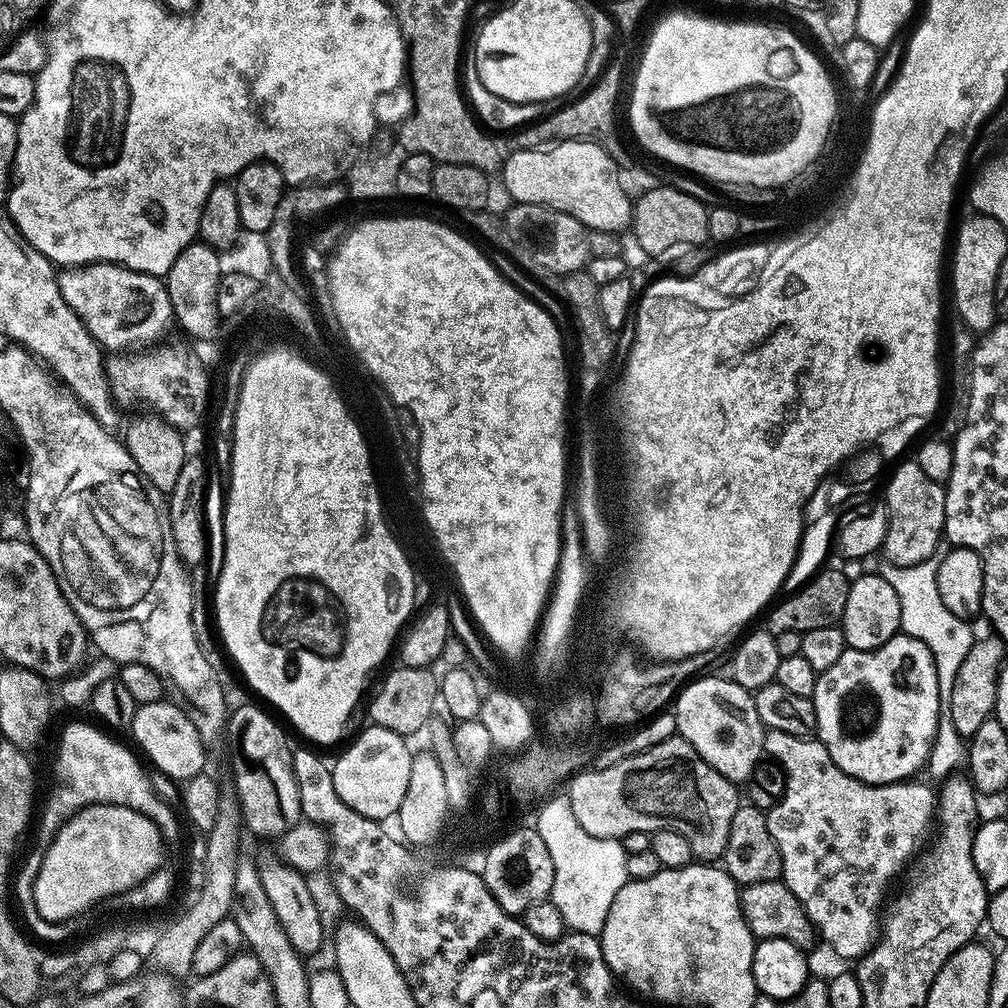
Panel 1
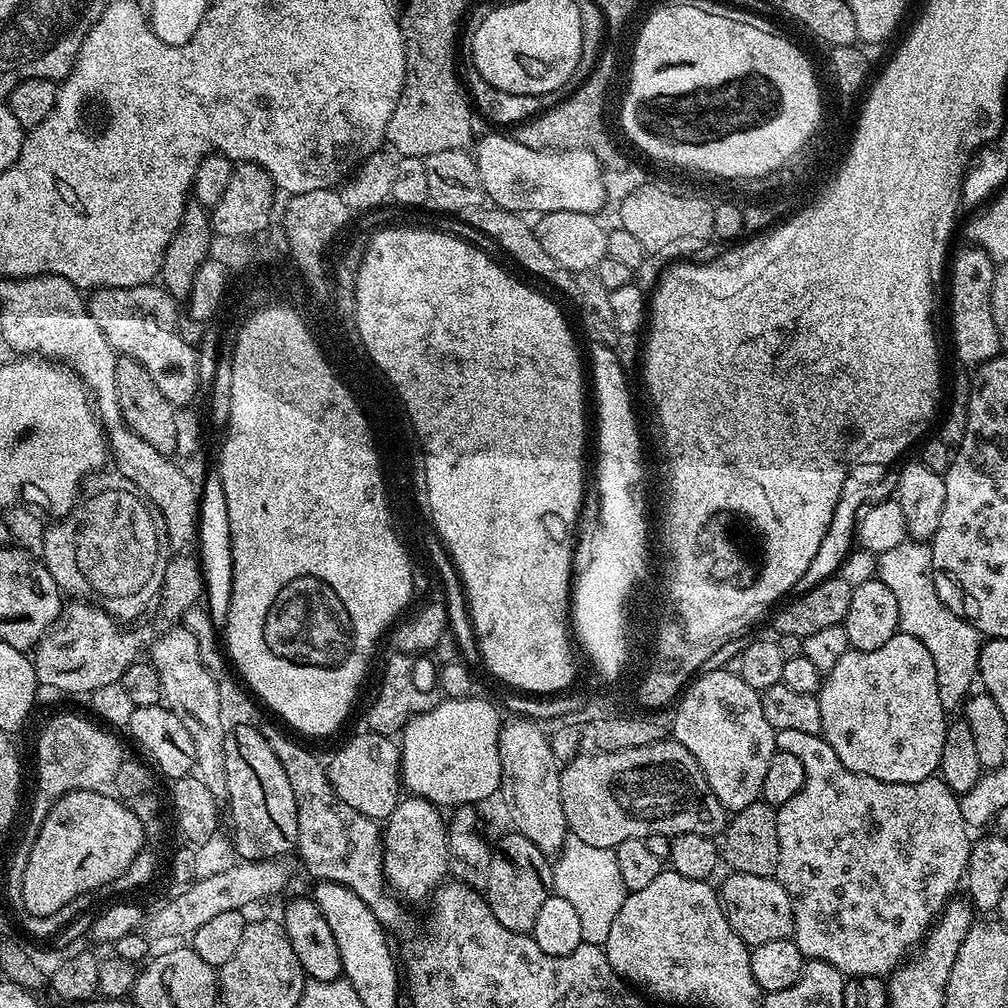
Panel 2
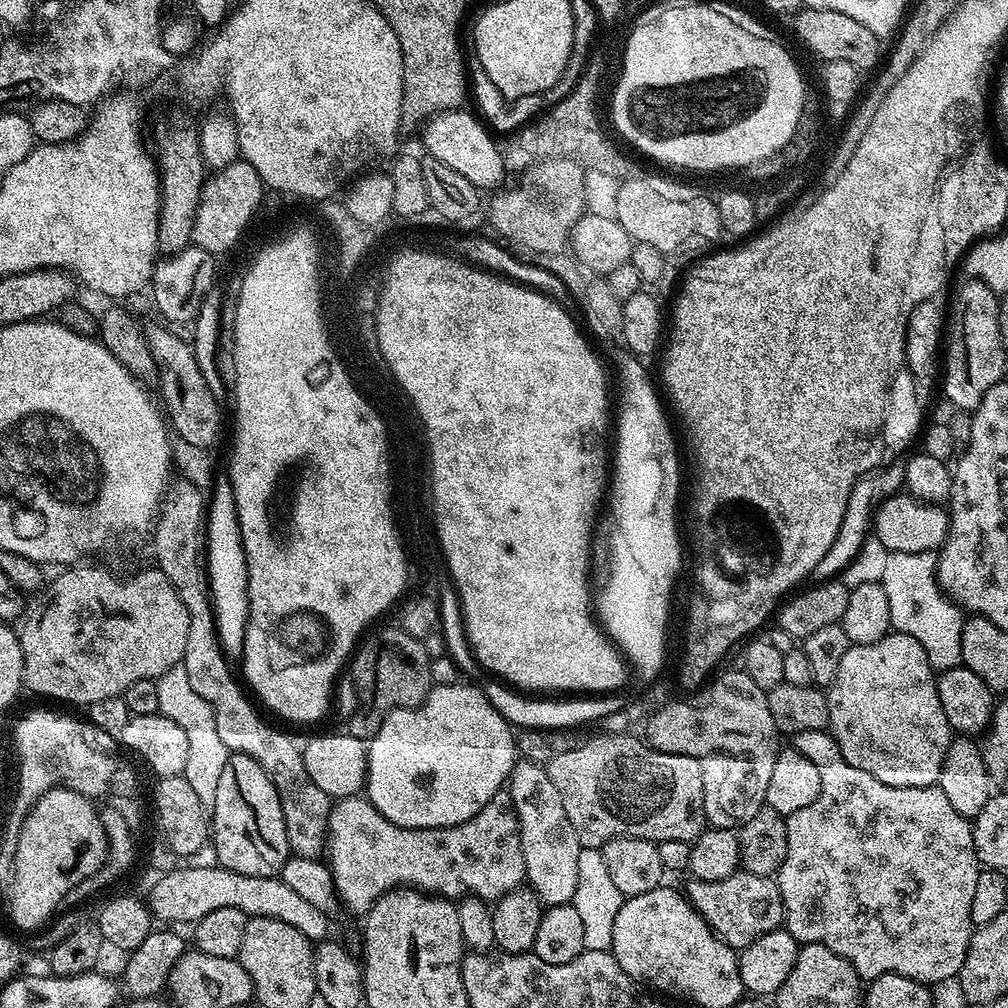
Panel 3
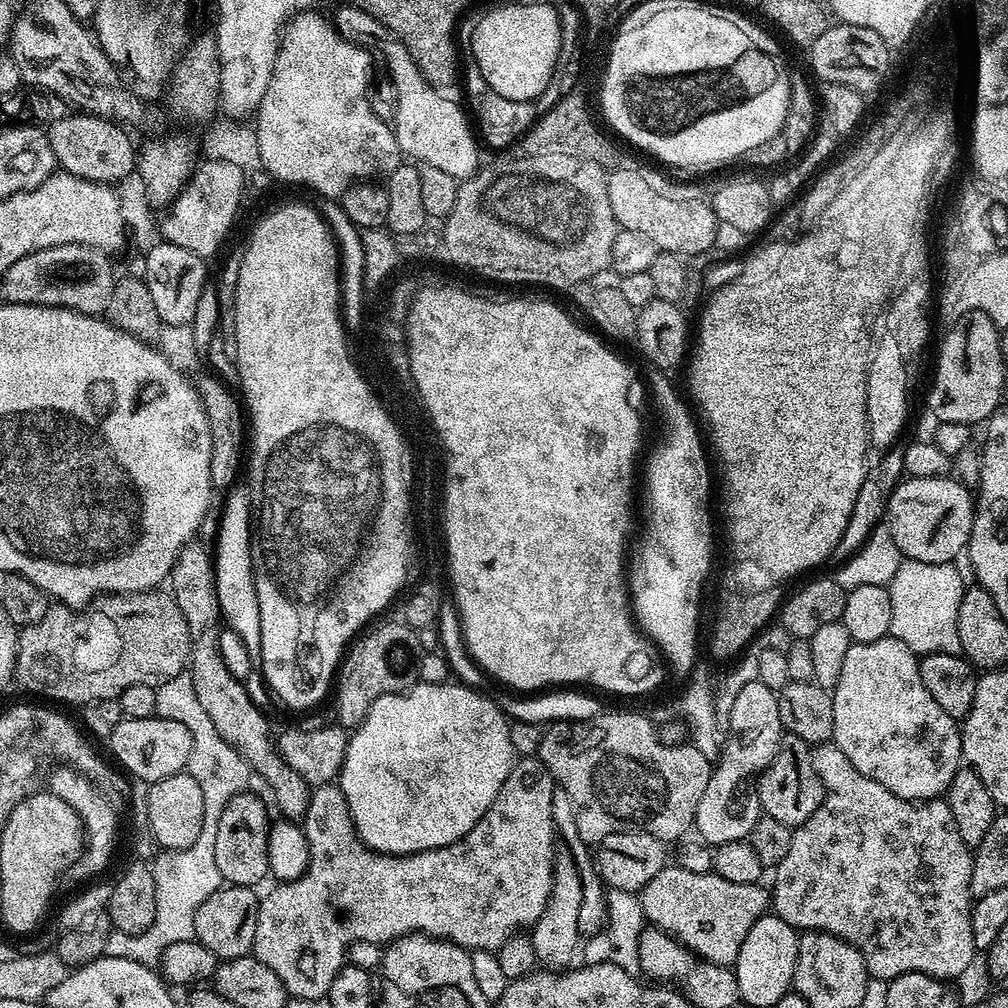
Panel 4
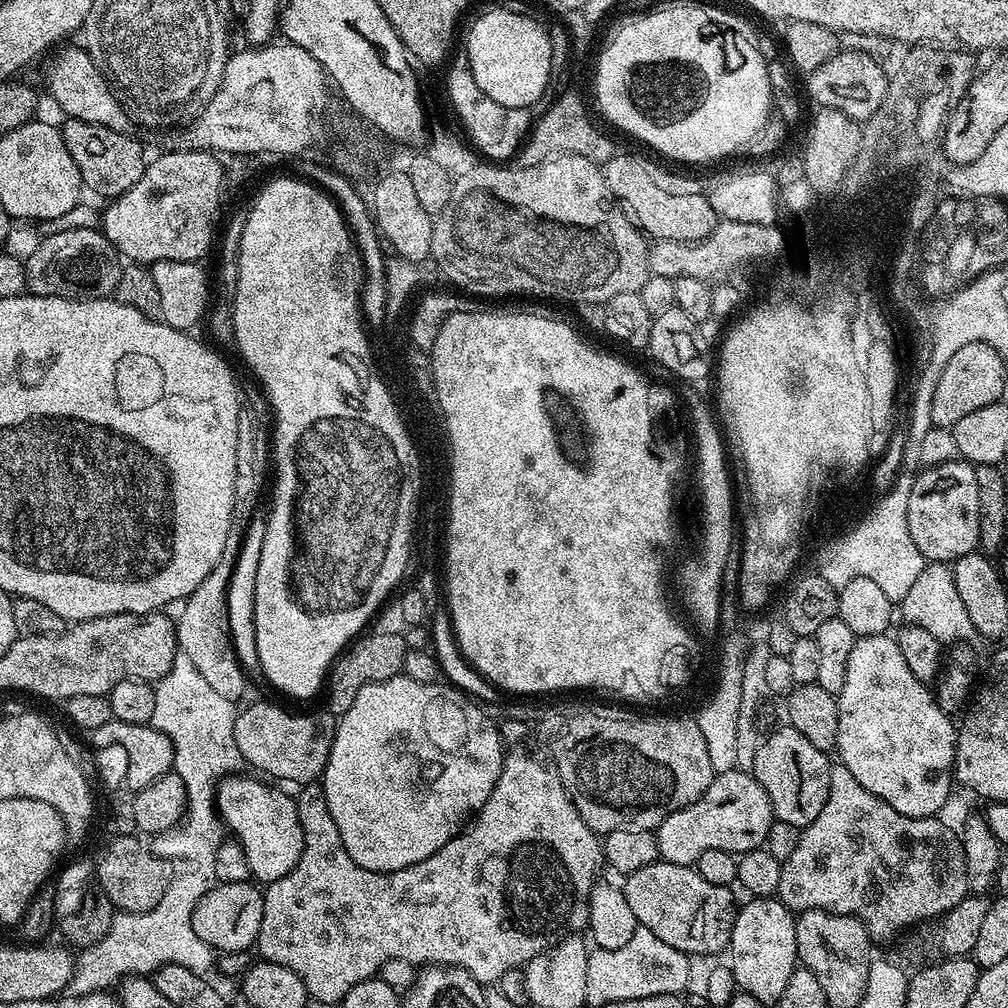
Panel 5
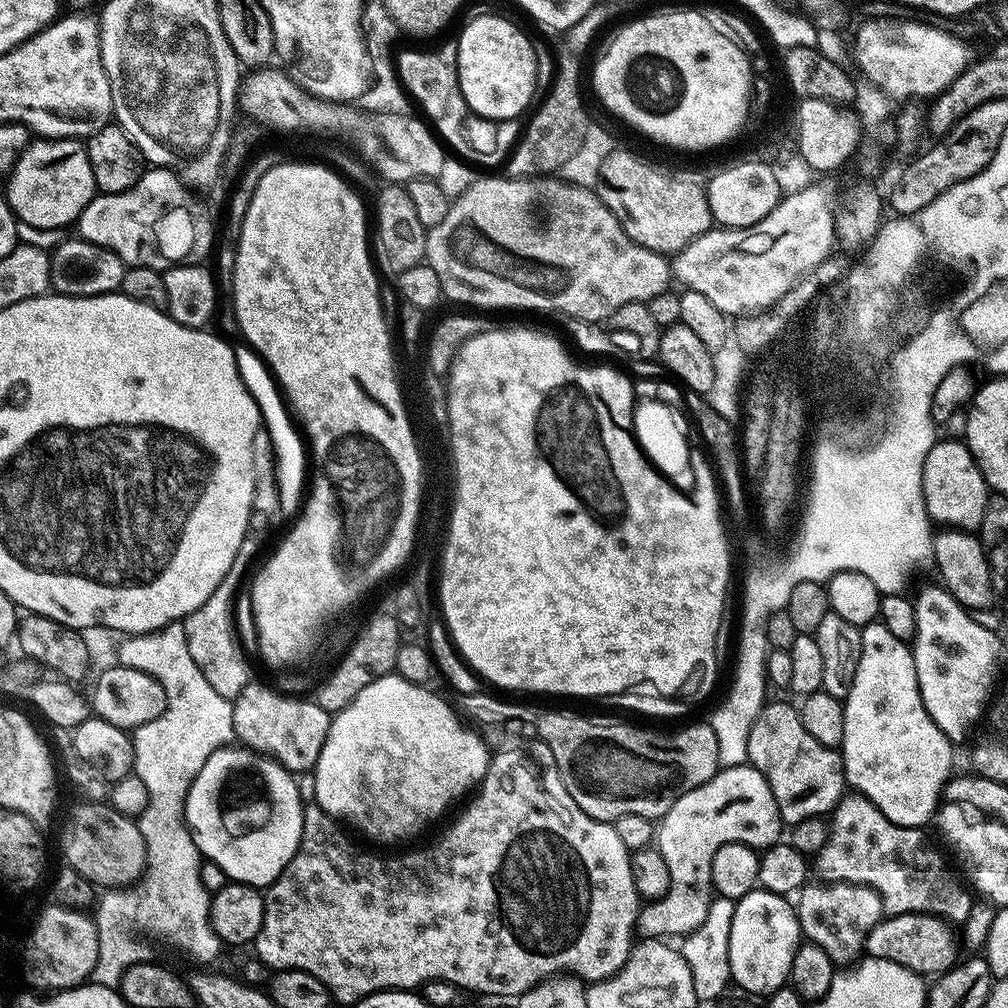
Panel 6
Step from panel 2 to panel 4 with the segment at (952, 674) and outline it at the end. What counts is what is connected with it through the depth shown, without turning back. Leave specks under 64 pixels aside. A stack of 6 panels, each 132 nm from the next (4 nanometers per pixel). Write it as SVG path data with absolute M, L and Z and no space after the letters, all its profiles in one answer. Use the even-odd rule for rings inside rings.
M901 559L894 578L886 585L890 594L890 634L898 642L906 642L917 657L935 652L961 655L958 642L958 606L966 581L960 577L955 563L935 564Z

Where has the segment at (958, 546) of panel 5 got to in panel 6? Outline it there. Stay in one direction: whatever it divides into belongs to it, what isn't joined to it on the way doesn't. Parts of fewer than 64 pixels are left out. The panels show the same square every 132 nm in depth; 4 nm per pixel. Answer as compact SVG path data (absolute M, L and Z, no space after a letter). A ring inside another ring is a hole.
M937 439L922 466L922 490L929 520L948 530L979 529L990 489L963 439Z

